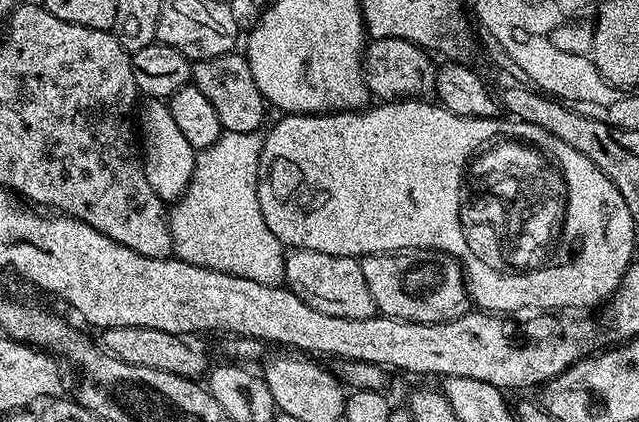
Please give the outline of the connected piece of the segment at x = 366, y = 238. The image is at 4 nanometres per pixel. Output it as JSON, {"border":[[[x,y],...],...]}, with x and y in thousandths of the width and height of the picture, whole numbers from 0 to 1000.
{"border":[[[646,235],[631,277],[631,287],[621,287],[609,277],[593,277],[593,273],[582,275],[581,282],[562,282],[556,284],[551,275],[540,268],[529,268],[524,263],[515,268],[457,268],[454,273],[438,275],[437,289],[426,301],[424,308],[416,308],[412,327],[412,355],[408,358],[408,377],[405,379],[405,479],[408,481],[408,509],[415,509],[415,528],[421,538],[421,547],[427,547],[427,557],[433,557],[433,566],[443,573],[444,583],[460,585],[462,590],[488,590],[490,595],[502,595],[509,604],[527,604],[529,609],[554,609],[557,614],[567,614],[577,604],[581,595],[585,595],[592,585],[612,585],[612,552],[618,552],[618,571],[637,571],[637,581],[653,578],[662,588],[681,588],[687,592],[687,562],[693,562],[703,578],[712,581],[715,573],[725,569],[725,557],[718,550],[720,521],[715,509],[715,472],[721,464],[725,453],[725,424],[723,398],[731,367],[736,363],[734,346],[742,334],[751,334],[753,329],[762,329],[770,325],[773,315],[779,313],[779,289],[772,282],[762,280],[737,280],[723,277],[721,273],[710,270],[709,263],[695,256],[693,249],[674,239],[656,239],[662,235]]]}

